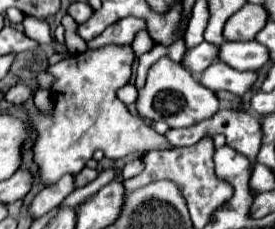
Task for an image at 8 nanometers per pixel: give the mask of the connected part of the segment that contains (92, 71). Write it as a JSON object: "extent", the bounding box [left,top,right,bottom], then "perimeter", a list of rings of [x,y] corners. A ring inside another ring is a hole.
{"extent":[32,44,174,184],"perimeter":[[[110,44],[96,50],[86,50],[84,54],[72,56],[48,68],[50,74],[58,78],[52,86],[54,112],[50,116],[40,112],[32,114],[34,160],[38,164],[38,178],[42,182],[54,184],[64,174],[80,172],[98,148],[110,160],[120,160],[128,154],[144,156],[148,150],[174,148],[140,116],[130,114],[124,102],[120,102],[116,96],[116,90],[130,80],[134,58],[136,56],[130,44]]]}

